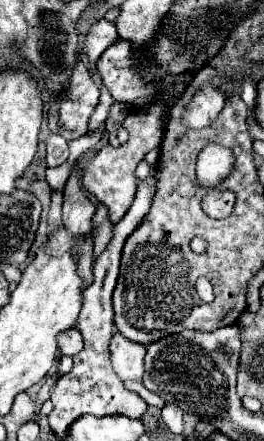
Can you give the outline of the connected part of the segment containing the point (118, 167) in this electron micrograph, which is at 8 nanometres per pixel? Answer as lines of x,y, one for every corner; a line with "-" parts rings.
156,101
150,105
148,113
140,113
140,111
132,111
126,121
124,127
130,133
130,139
120,145
120,147
102,147
82,169
82,187
86,187
88,193
92,193
98,201
102,201
108,207
108,219
110,223
118,223
118,219
122,219
122,215
128,211
132,199
134,199
134,191
138,187
138,179
134,177
136,165
144,159
144,155
156,147
160,147
162,137
164,137
164,127
162,127
162,111
164,111
164,103

